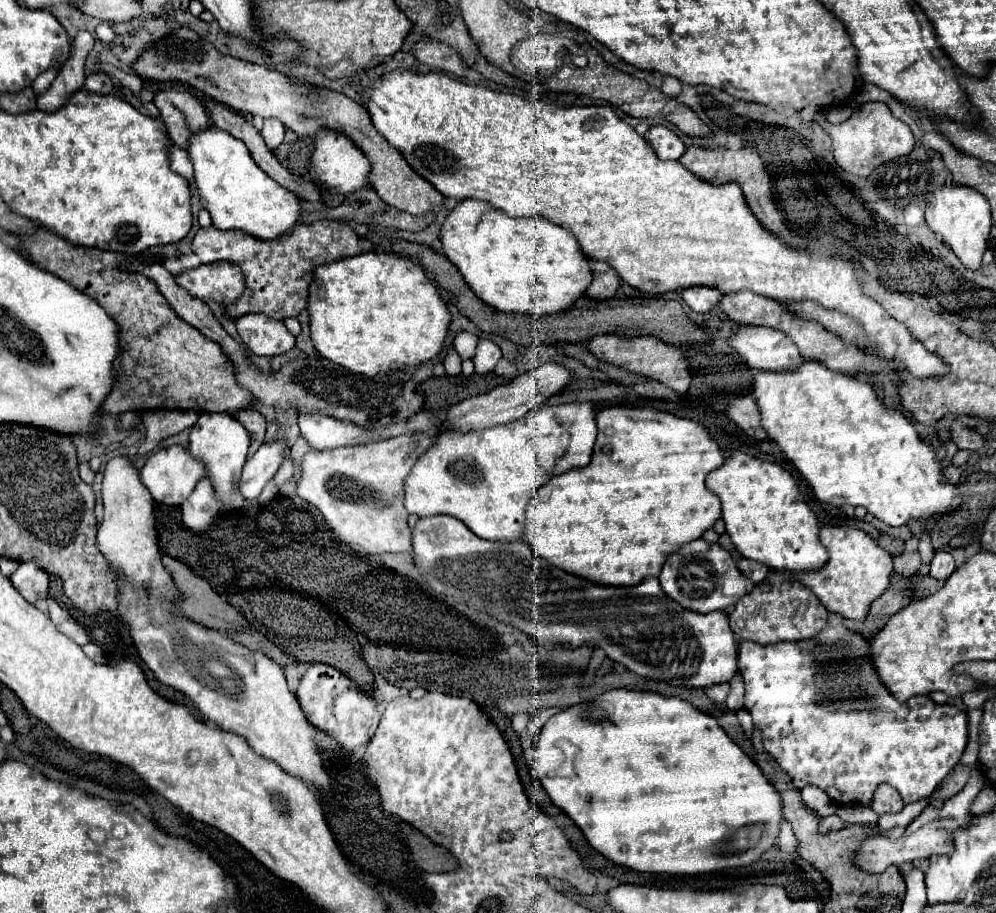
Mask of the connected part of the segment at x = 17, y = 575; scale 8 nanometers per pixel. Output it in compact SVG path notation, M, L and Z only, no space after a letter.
M20 563L18 569L10 575L14 589L32 605L46 599L50 591L50 575L36 563Z

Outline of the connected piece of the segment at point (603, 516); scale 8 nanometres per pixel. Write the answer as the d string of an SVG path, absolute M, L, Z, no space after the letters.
M608 407L598 411L596 415L596 423L598 423L598 439L594 445L594 453L592 453L592 461L588 467L584 469L572 469L566 471L564 475L552 477L546 485L542 485L536 493L536 497L530 501L528 505L528 523L526 523L526 535L524 541L528 541L528 545L540 555L544 557L548 563L552 563L554 567L584 577L592 583L598 585L610 585L610 587L632 587L642 583L642 579L646 577L658 577L662 571L662 563L666 563L668 555L672 555L674 551L682 549L682 545L700 539L704 535L704 531L712 529L714 523L720 519L722 515L722 507L720 507L720 499L706 487L706 475L714 469L718 469L726 459L722 455L720 445L712 439L712 435L708 433L708 429L692 419L684 419L684 417L676 417L668 411L660 411L653 407Z

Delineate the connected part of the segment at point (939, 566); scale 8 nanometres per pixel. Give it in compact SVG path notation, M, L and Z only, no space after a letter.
M938 551L930 565L930 577L938 579L938 581L946 581L954 573L954 569L956 569L956 565L954 565L952 555L946 551Z

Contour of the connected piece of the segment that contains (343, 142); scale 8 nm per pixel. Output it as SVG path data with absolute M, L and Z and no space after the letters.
M320 129L318 135L314 137L312 171L314 171L314 179L330 193L348 195L370 187L370 161L366 159L364 151L358 149L348 135L334 129Z

